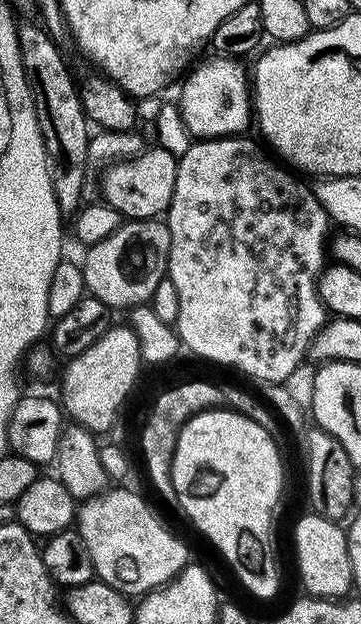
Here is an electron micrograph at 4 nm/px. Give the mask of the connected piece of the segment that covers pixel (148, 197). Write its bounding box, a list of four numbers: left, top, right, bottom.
[101,145,178,221]

